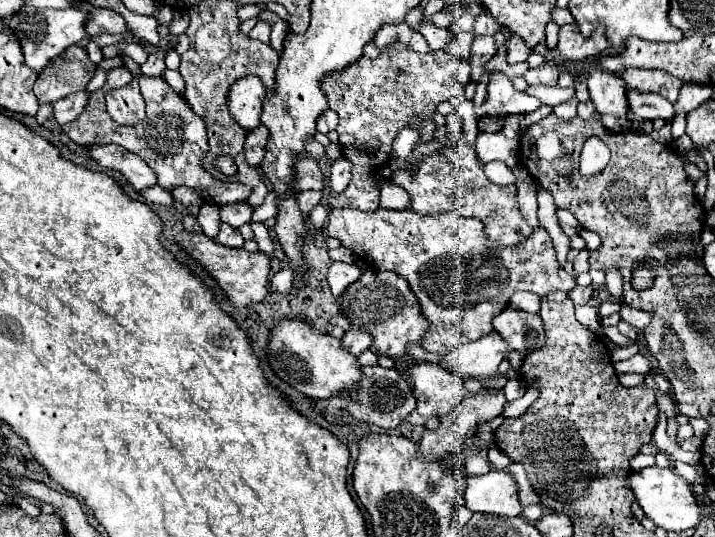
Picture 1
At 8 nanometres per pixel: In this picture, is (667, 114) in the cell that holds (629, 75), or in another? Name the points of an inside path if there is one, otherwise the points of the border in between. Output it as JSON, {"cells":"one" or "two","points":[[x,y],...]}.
{"cells":"two","points":[[627,89],[642,91],[643,93],[656,93],[666,98],[667,101],[673,103]]}

